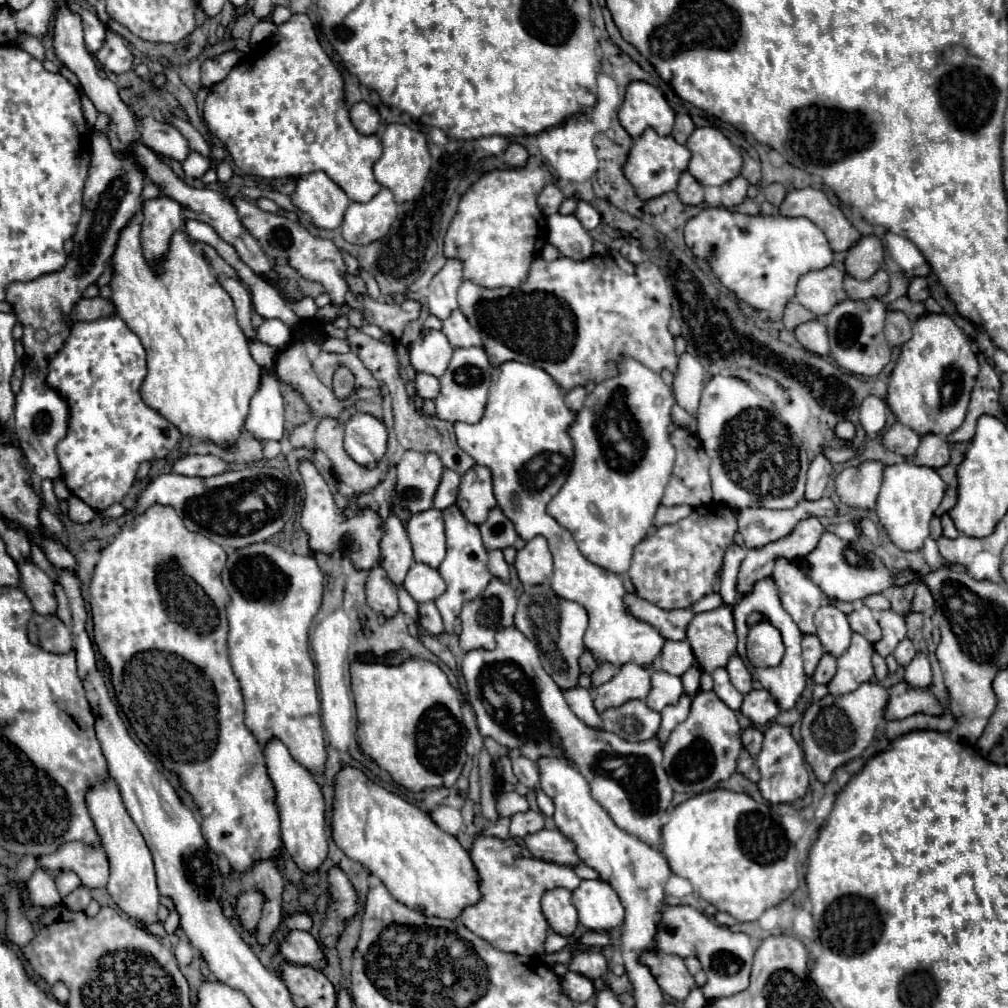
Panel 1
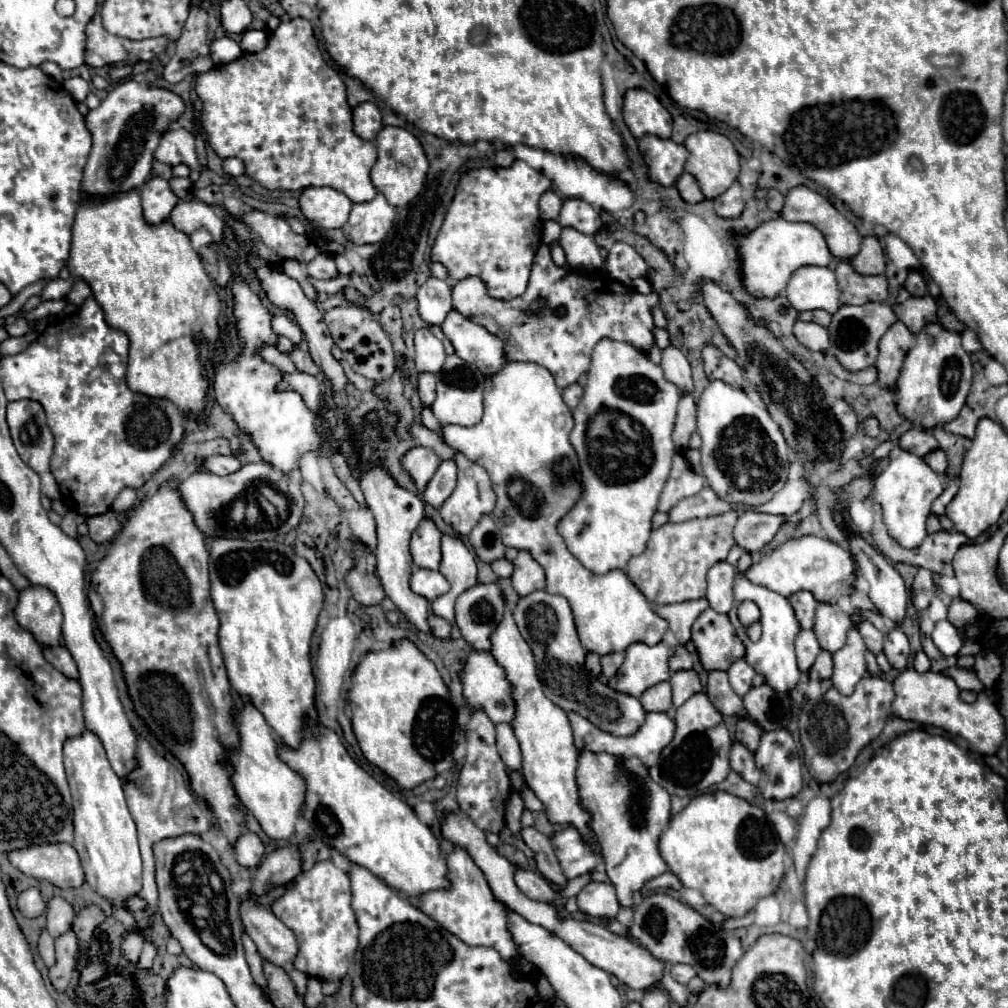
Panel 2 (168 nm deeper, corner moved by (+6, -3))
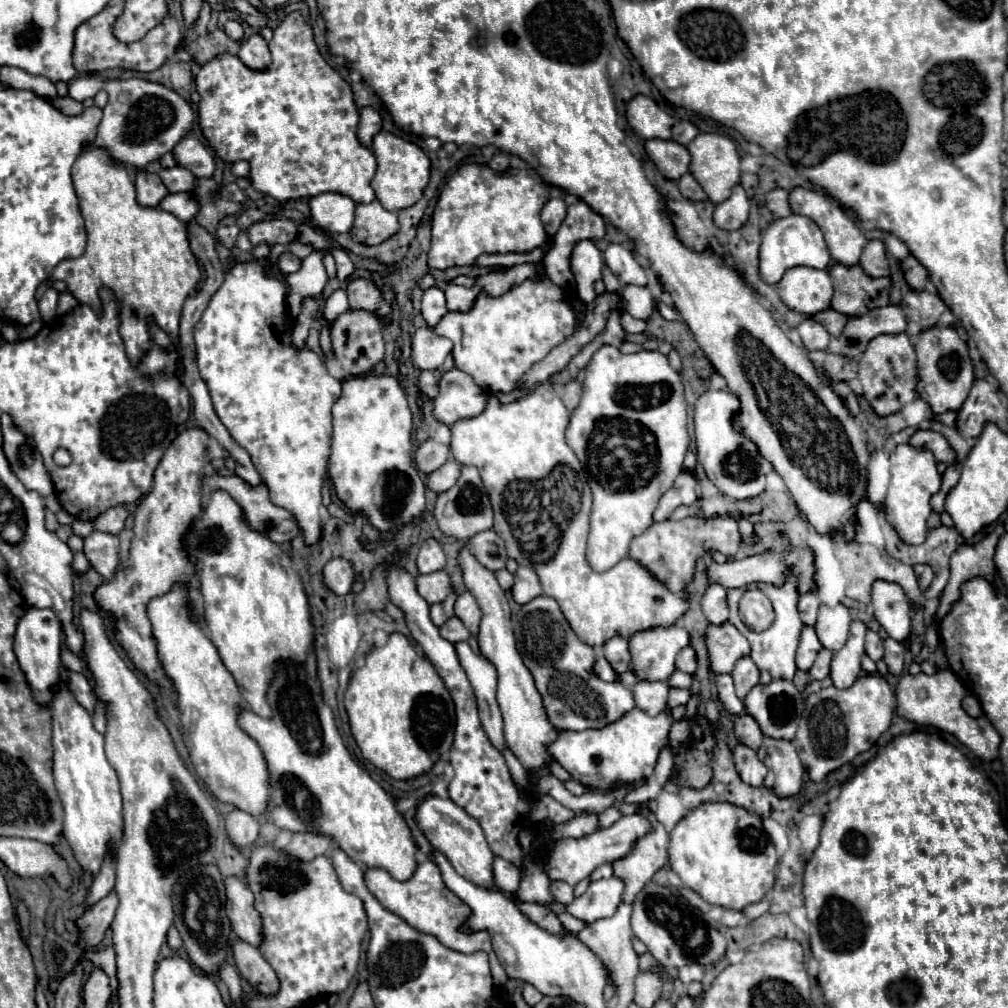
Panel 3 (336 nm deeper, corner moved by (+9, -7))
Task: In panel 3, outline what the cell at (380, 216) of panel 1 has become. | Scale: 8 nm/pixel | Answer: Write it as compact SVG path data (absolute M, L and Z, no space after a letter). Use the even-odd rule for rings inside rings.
M374 199L368 205L356 205L354 227L350 229L350 235L356 243L380 245L396 231L398 231L396 213L384 209L378 199Z

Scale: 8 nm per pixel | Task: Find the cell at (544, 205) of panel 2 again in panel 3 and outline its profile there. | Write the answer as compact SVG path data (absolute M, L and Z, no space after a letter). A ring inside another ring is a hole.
M550 199L544 205L540 217L542 217L542 223L544 223L546 233L552 237L558 231L560 223L564 221L564 217L566 217L566 203L562 199Z

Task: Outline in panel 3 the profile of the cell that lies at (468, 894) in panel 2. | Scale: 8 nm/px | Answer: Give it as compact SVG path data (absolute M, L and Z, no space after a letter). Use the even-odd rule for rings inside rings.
M424 861L418 863L416 873L412 875L412 879L408 881L396 881L392 879L384 869L368 869L366 871L366 883L368 889L374 893L374 897L388 907L388 911L396 913L398 917L402 917L408 925L412 925L414 929L422 931L422 933L430 933L434 937L438 937L438 941L454 951L460 953L474 953L474 951L484 951L490 955L490 967L492 967L492 975L494 975L494 983L504 985L508 981L508 975L504 973L504 967L500 965L496 953L492 953L492 943L488 937L488 931L476 931L476 933L466 933L460 931L462 925L468 919L468 905L464 905L464 901L460 901L460 897L456 897L442 881L440 877L440 867L434 861Z

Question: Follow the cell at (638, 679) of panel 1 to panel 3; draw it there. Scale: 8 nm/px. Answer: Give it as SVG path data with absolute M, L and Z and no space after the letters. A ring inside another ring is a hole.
M654 627L630 637L630 671L640 681L668 681L674 673L674 659L688 645L688 633L678 627Z

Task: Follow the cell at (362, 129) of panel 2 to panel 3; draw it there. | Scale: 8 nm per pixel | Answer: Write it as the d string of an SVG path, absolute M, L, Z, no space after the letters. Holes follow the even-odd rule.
M372 107L360 109L360 123L358 123L358 139L364 147L372 147L372 137L382 129L382 119Z

